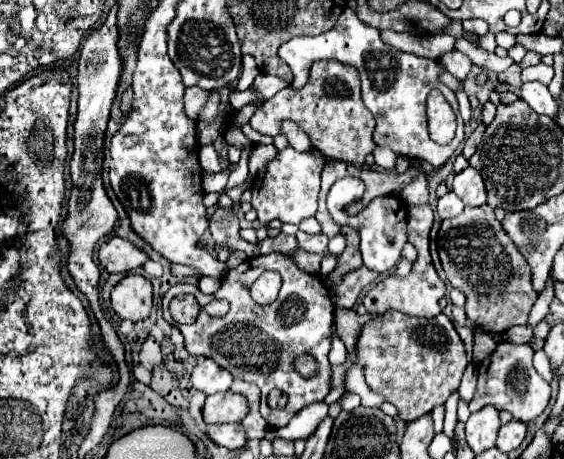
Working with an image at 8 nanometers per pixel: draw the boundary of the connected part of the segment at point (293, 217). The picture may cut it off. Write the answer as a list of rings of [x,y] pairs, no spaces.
[[[292,147],[278,151],[276,159],[266,165],[266,169],[256,175],[252,185],[252,207],[258,211],[258,221],[268,225],[268,221],[282,221],[298,225],[302,219],[316,215],[318,209],[318,191],[320,191],[320,173],[326,161],[316,159],[312,153],[298,153]]]

